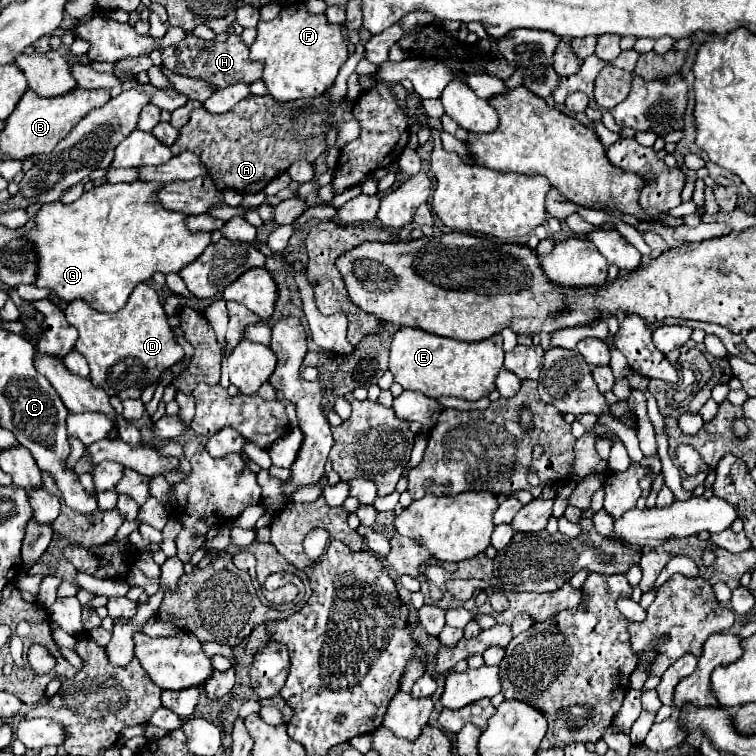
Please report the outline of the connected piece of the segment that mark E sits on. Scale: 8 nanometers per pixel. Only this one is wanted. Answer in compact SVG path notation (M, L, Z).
M400 328L390 344L390 372L394 382L404 390L422 392L428 398L456 396L480 400L496 390L496 376L504 364L502 336L496 334L482 342L463 342L444 336L434 336L422 328Z

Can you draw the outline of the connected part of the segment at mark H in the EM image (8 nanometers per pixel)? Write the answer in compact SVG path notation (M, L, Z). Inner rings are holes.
M188 34L180 44L168 46L166 50L162 50L162 60L164 60L164 68L168 68L176 74L190 76L190 78L208 80L210 84L214 82L218 90L238 84L238 82L252 84L262 78L262 70L264 70L264 64L260 60L256 60L256 62L250 60L250 48L244 44L242 36L236 36L236 34L230 34L228 40L224 40L224 42L202 40L194 34Z

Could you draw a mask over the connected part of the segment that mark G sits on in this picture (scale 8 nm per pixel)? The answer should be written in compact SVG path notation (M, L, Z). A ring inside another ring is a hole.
M104 182L102 186L84 192L72 204L44 204L34 218L38 226L26 234L28 240L32 238L36 254L40 258L38 278L34 284L54 290L66 302L80 298L98 312L118 312L140 282L148 282L156 272L180 272L184 266L192 264L212 242L212 234L190 230L186 226L188 214L166 210L158 200L160 188L164 188L162 182Z

